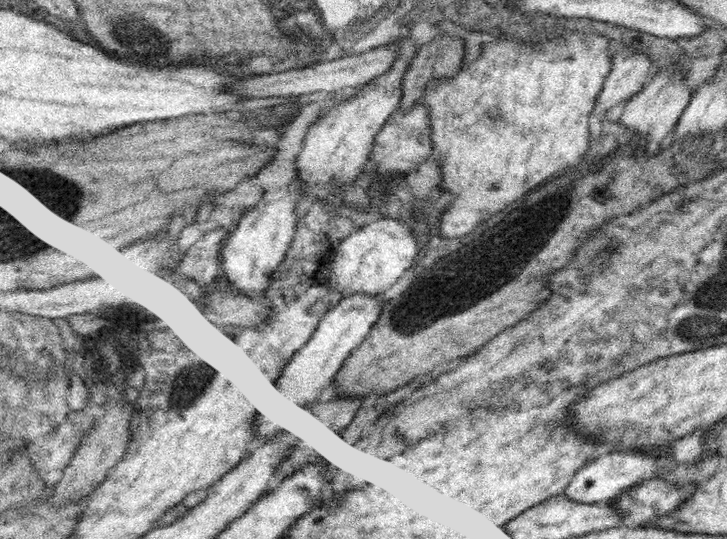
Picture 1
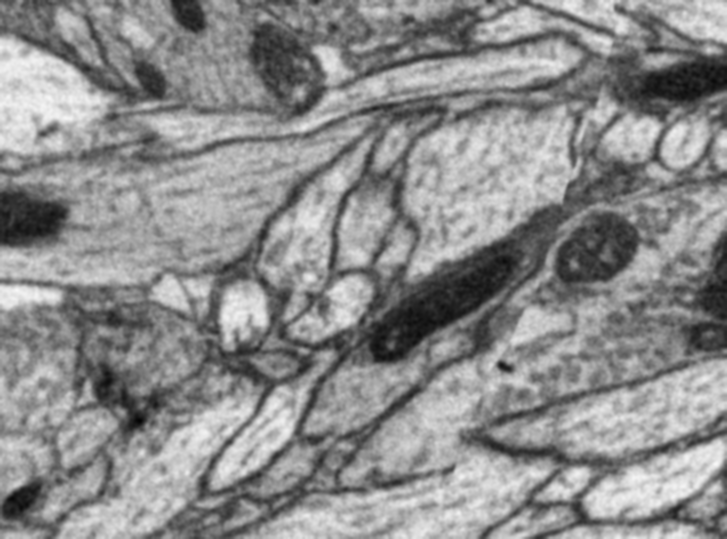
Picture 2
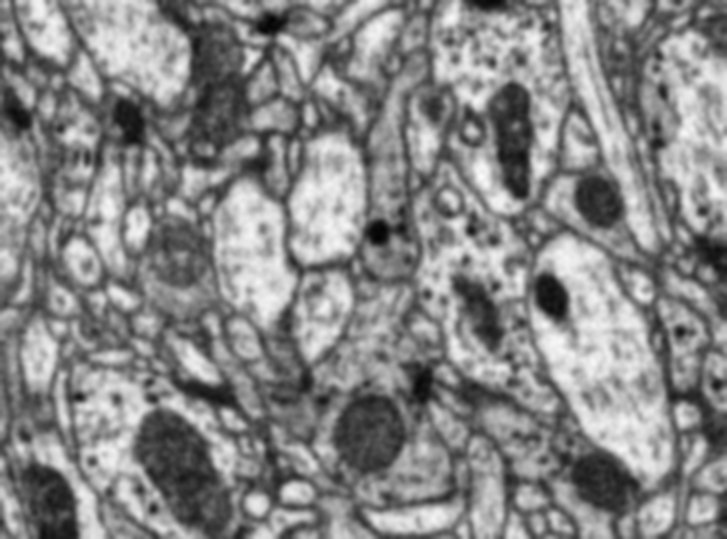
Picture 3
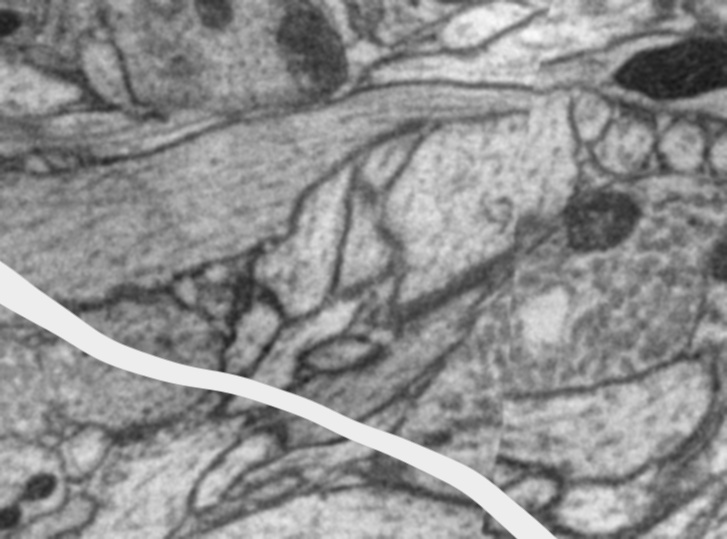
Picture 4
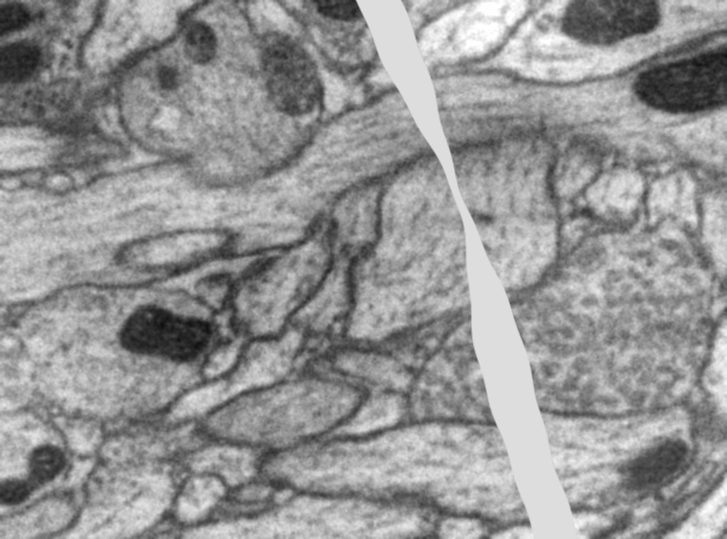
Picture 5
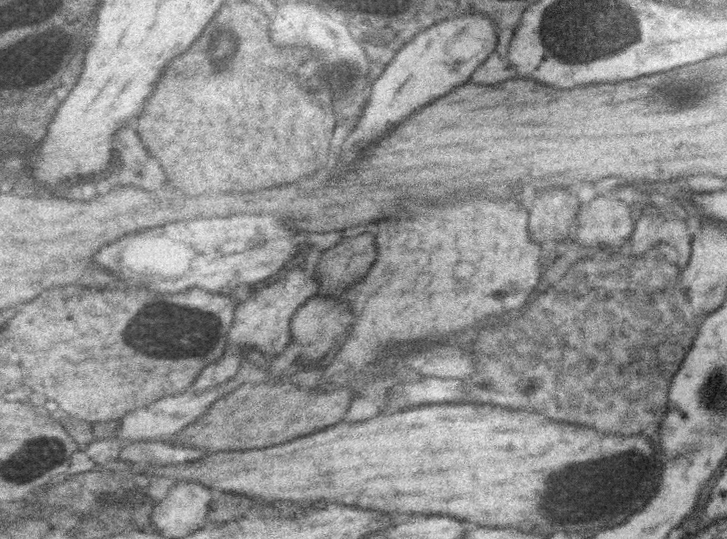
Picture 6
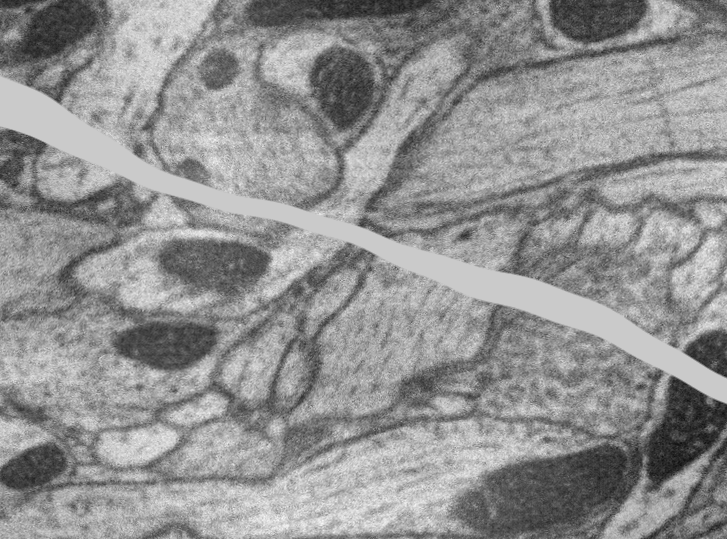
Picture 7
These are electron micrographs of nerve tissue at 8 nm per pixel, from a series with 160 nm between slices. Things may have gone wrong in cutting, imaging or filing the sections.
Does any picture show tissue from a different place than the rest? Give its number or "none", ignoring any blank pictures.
3

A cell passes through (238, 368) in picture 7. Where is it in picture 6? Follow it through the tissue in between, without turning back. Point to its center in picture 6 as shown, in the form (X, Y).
(265, 321)

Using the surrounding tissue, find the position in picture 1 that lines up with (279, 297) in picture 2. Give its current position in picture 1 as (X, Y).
(296, 254)

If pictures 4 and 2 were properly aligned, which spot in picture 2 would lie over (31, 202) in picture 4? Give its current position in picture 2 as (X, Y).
(32, 206)

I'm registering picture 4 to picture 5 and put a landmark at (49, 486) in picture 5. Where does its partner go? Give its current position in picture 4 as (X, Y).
(47, 512)

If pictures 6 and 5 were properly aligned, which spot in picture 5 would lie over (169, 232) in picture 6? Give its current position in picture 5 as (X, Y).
(162, 237)

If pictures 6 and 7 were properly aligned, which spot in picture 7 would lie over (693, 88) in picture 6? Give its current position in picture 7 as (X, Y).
(705, 63)

